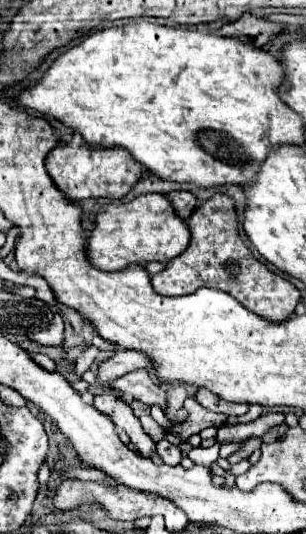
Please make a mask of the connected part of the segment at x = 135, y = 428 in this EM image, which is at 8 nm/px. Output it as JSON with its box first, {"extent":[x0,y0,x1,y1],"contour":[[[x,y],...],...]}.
{"extent":[94,393,156,457],"contour":[[[102,393],[102,395],[94,397],[94,407],[98,411],[102,411],[104,415],[108,415],[116,423],[116,427],[122,427],[128,433],[132,445],[138,447],[142,457],[150,457],[156,451],[154,441],[144,433],[138,417],[132,413],[132,407],[128,403],[124,403],[118,395]]]}

